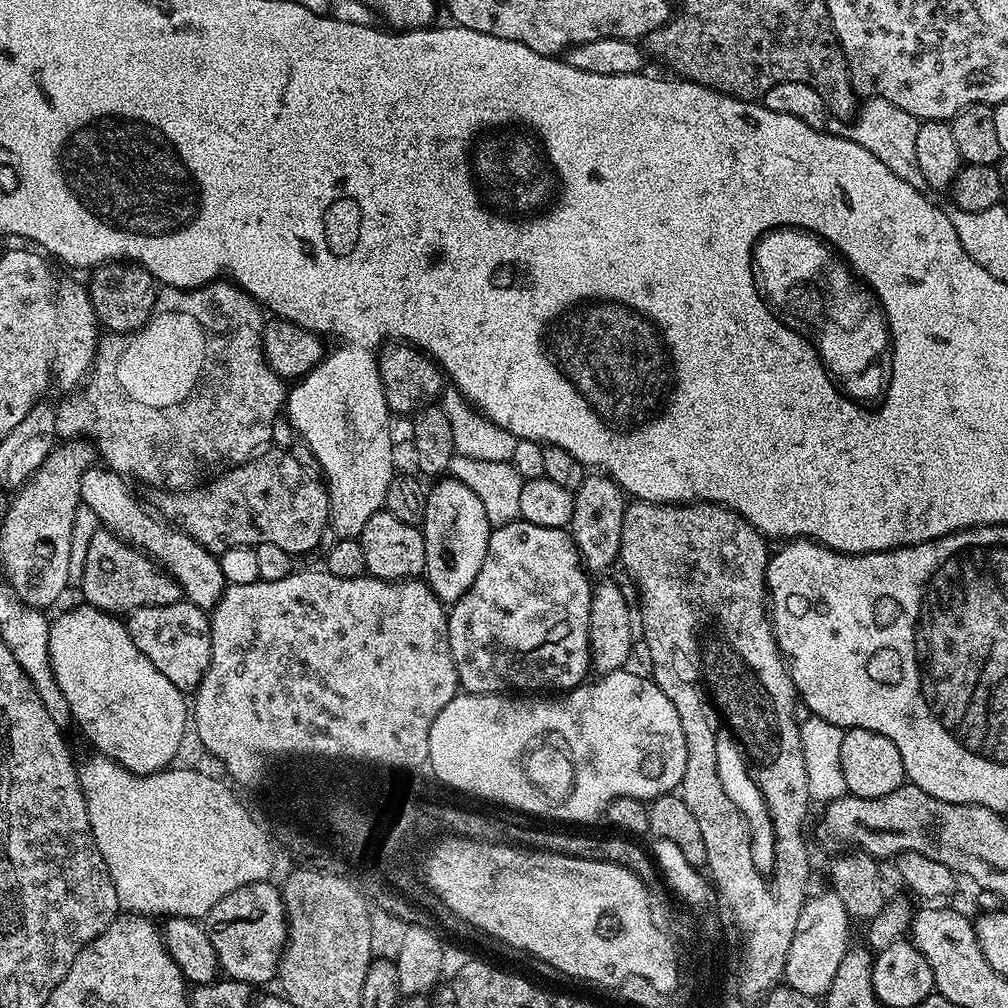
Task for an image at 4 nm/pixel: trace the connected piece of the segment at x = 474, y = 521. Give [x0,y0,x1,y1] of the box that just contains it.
[422,478,493,606]

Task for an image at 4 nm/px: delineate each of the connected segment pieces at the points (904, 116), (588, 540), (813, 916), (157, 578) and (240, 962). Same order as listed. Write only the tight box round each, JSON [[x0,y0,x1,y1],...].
[[828,96,929,192],[570,474,629,573],[784,890,850,998],[80,530,182,614],[206,880,288,986]]

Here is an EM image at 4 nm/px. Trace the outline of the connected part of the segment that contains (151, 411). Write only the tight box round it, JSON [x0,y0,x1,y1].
[55,279,286,490]

